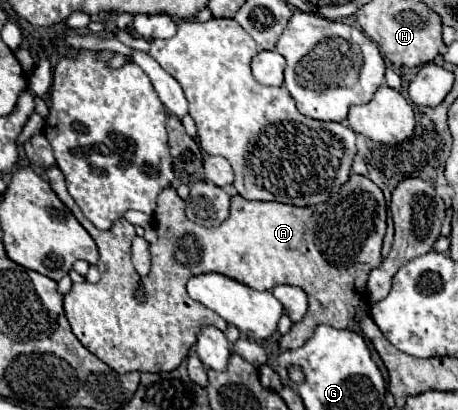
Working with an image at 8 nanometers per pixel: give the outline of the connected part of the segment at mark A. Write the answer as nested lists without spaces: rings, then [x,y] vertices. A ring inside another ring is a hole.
[[[49,167],[47,177],[57,197],[73,211],[99,247],[97,269],[101,281],[95,285],[85,281],[75,283],[63,297],[65,317],[83,347],[117,373],[173,371],[187,357],[203,325],[217,325],[225,331],[227,323],[217,313],[195,303],[185,293],[185,281],[197,273],[223,273],[257,291],[273,289],[281,283],[301,287],[307,293],[308,310],[303,321],[289,331],[293,349],[297,349],[313,335],[317,325],[345,329],[361,303],[361,295],[365,299],[367,273],[381,265],[381,245],[387,225],[385,199],[371,179],[357,173],[329,201],[319,205],[319,221],[317,207],[249,201],[235,195],[227,221],[219,227],[199,227],[185,217],[185,201],[173,187],[167,187],[157,197],[161,201],[159,239],[149,245],[153,261],[151,273],[145,279],[137,275],[131,263],[131,225],[119,219],[111,231],[99,231],[71,199],[61,169]],[[323,207],[333,207],[333,211],[323,211]],[[321,235],[323,243],[319,247]],[[139,283],[145,289],[143,303],[135,299]]]

